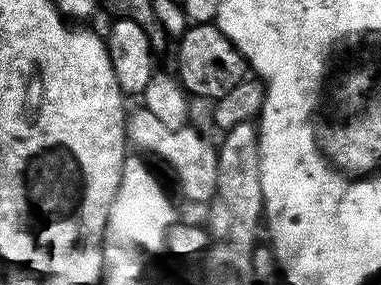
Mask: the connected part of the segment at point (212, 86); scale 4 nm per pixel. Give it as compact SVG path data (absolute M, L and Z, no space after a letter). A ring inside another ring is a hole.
M214 22L188 26L180 34L178 41L179 50L175 53L175 61L179 64L177 76L190 96L197 95L207 97L209 101L216 101L233 91L233 87L244 80L245 62L242 55Z

